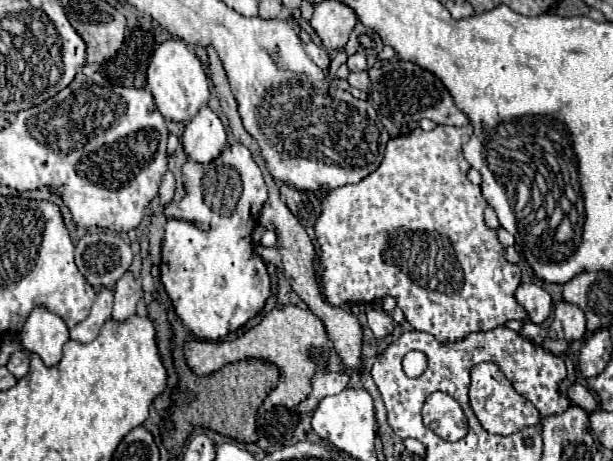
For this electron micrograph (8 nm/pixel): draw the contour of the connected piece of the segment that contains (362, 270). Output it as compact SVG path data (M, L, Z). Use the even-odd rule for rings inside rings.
M437 125L433 131L423 131L421 127L417 127L409 135L391 139L387 143L383 163L377 167L377 171L373 171L371 175L367 175L363 181L359 181L355 185L345 185L345 187L333 189L333 191L327 193L327 197L323 197L323 207L321 207L323 213L319 215L319 219L315 223L315 241L319 245L321 287L323 287L323 293L325 293L329 303L333 303L333 305L373 303L377 299L393 297L397 301L397 307L401 307L405 319L413 325L415 331L425 331L425 333L437 337L437 341L441 341L441 343L463 341L469 333L491 331L491 329L507 323L509 319L517 319L517 321L523 321L523 323L529 321L529 315L525 313L525 309L521 309L521 305L515 299L515 291L521 283L521 271L517 269L517 265L511 265L505 259L505 247L497 239L497 229L489 229L483 221L483 209L487 207L487 201L481 193L481 187L473 185L467 179L467 171L471 169L471 165L465 161L465 157L461 153L461 145L471 137L471 133L473 133L473 125L465 125L465 127Z

